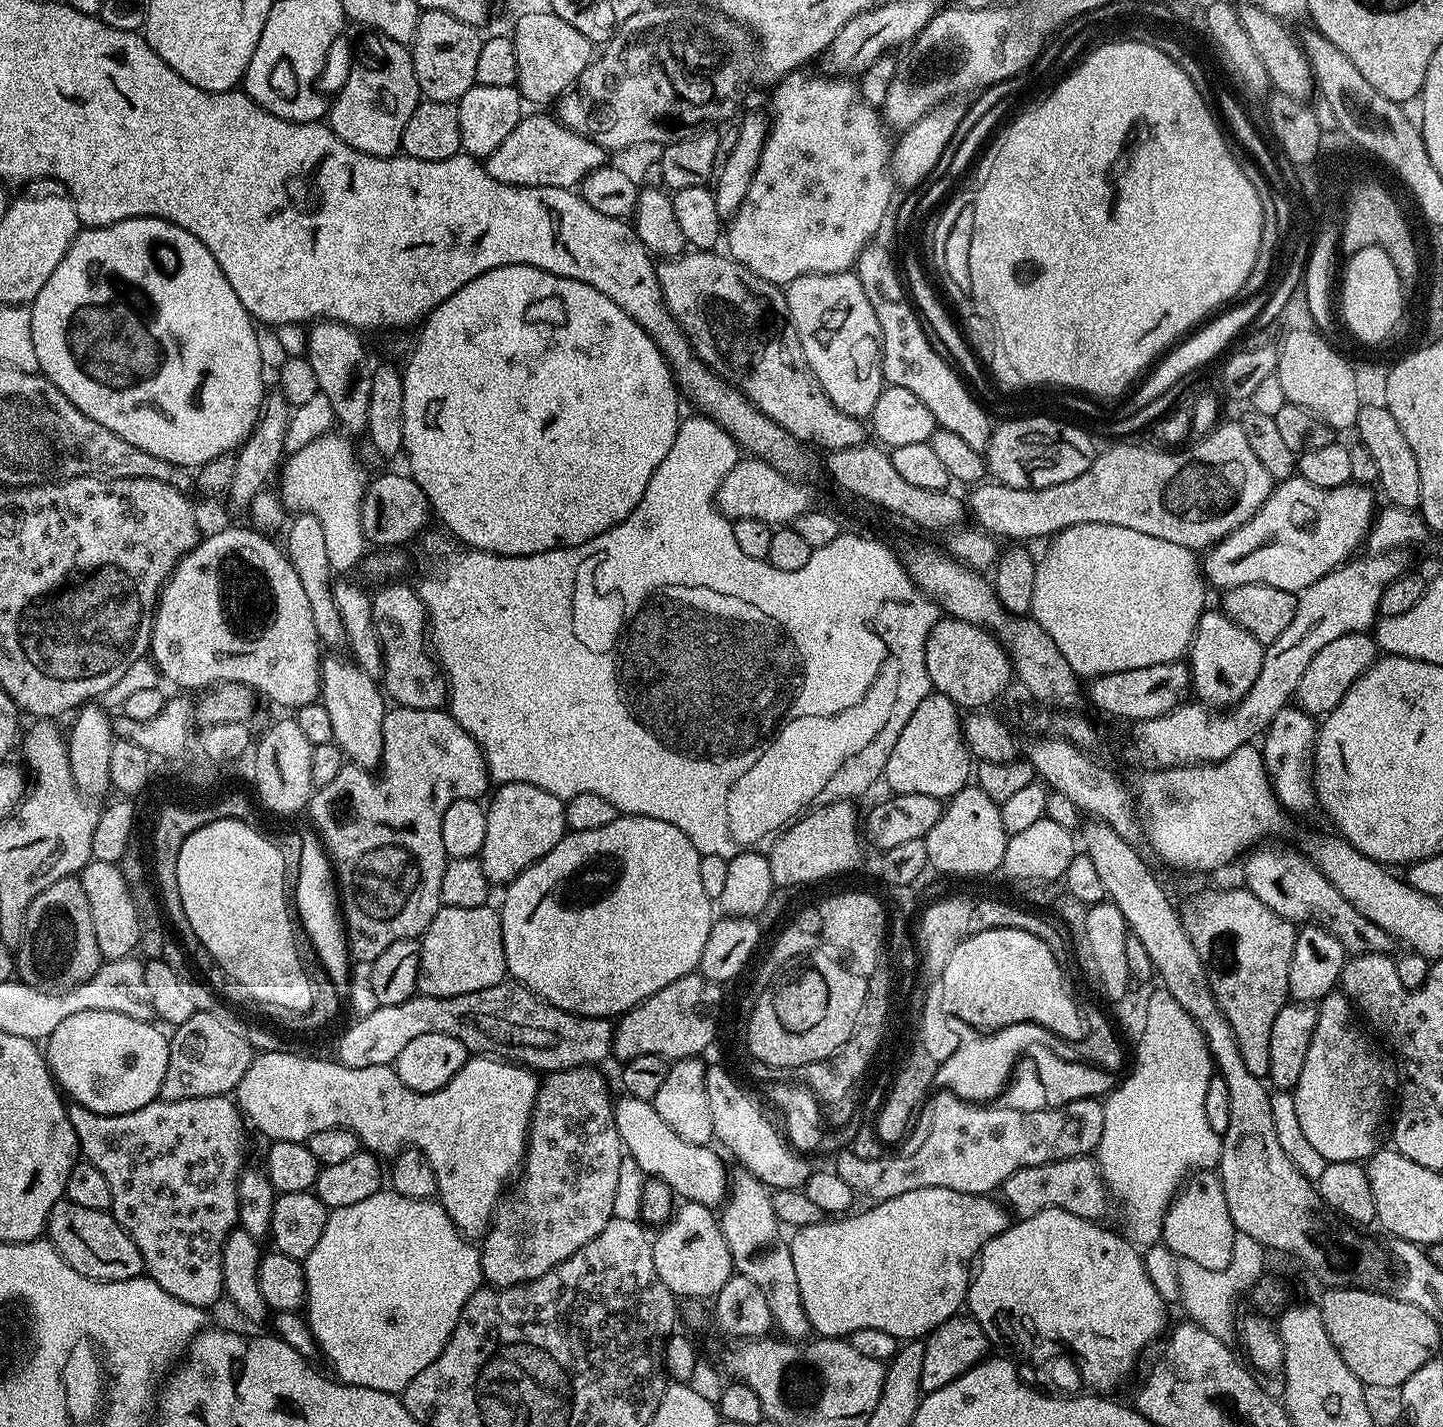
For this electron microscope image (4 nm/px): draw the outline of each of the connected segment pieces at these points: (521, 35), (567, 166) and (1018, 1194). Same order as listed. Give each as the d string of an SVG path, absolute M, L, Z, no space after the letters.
M554 13L548 14L526 14L515 17L516 29L510 32L514 42L514 51L518 57L518 78L515 87L519 88L520 95L525 101L532 104L548 104L559 101L560 97L576 83L576 79L586 70L586 66L593 59L593 41L586 38L586 34L578 34L570 22L562 22Z
M525 115L518 126L510 130L506 142L487 156L486 167L490 178L498 178L498 182L513 184L516 188L554 186L575 189L594 170L605 167L604 156L606 149L598 146L598 142L570 130L555 115Z
M1075 1156L1069 1160L1018 1170L1004 1180L1003 1192L1007 1207L1020 1218L1033 1216L1047 1208L1061 1208L1070 1214L1100 1222L1105 1219L1103 1216L1108 1212L1110 1201L1110 1193L1104 1186L1097 1161L1088 1156Z

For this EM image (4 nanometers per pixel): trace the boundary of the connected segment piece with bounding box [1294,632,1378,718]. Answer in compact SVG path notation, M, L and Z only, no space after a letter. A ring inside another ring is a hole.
M1368 632L1342 634L1342 638L1334 638L1334 642L1326 642L1314 658L1310 658L1310 666L1302 674L1298 682L1295 703L1313 718L1323 718L1333 712L1342 702L1346 690L1359 678L1366 669L1378 659L1376 641Z

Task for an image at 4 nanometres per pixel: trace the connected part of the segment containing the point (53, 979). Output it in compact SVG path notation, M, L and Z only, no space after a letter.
M67 876L54 882L54 886L46 886L46 890L42 890L26 910L24 936L14 952L15 975L25 984L63 990L89 980L99 970L101 963L98 938L94 934L94 922L90 918L90 902L86 902L86 890L82 890L79 879Z

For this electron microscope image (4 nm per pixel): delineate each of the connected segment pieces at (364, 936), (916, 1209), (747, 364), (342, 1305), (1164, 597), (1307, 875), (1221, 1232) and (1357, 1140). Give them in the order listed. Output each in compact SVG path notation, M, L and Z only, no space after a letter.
M392 706L384 713L384 725L382 734L388 732L388 774L373 774L367 768L360 768L354 763L345 763L342 770L330 782L330 786L322 786L315 789L312 799L308 802L307 815L312 815L315 831L322 841L323 849L331 861L332 870L335 873L335 883L338 885L339 899L342 901L342 916L346 921L346 937L348 950L353 961L374 961L386 946L390 946L399 940L414 940L423 937L424 932L430 926L430 922L440 913L440 891L442 890L442 874L446 870L449 857L446 854L446 846L442 846L442 818L446 810L459 800L480 800L483 792L489 791L490 777L488 764L484 760L484 752L478 746L478 742L466 730L462 730L460 723L451 714L444 710L431 708L430 710L418 710L417 708L401 708Z
M923 1188L922 1190L906 1190L906 1194L898 1194L898 1198L890 1198L873 1203L872 1208L860 1212L857 1216L845 1215L843 1218L832 1218L827 1222L821 1222L814 1226L795 1229L791 1233L790 1247L794 1258L794 1274L798 1274L798 1290L802 1290L802 1302L812 1323L812 1332L820 1338L848 1338L854 1330L886 1330L898 1342L916 1342L927 1337L942 1322L946 1322L951 1316L957 1315L965 1307L968 1298L968 1286L970 1273L974 1268L974 1261L979 1257L980 1251L998 1234L1006 1231L1010 1223L1010 1212L999 1199L985 1194L962 1194L958 1190L946 1190L945 1188Z
M720 250L685 251L683 256L668 258L663 262L657 263L656 273L658 274L658 282L662 286L664 301L668 303L670 314L678 322L678 326L691 342L692 349L696 351L698 359L700 359L706 367L713 369L717 376L721 376L721 378L728 381L729 384L736 385L753 406L758 410L762 410L762 414L766 414L771 420L778 422L778 426L782 426L782 430L786 430L790 433L795 440L807 442L809 445L817 444L818 447L824 448L823 450L849 448L850 446L858 446L859 444L865 443L866 436L864 436L864 428L860 425L863 423L861 423L857 417L838 410L834 406L834 402L830 402L826 390L822 390L818 378L809 370L808 363L804 357L804 351L802 350L802 342L798 342L798 334L788 319L788 298L782 291L781 285L772 284L766 278L754 274L754 270L742 266L737 260L733 260L731 256Z
M381 1190L370 1198L362 1198L362 1202L354 1202L354 1206L342 1206L331 1209L328 1213L326 1230L322 1230L322 1238L314 1250L302 1262L304 1266L304 1290L306 1293L306 1319L308 1329L316 1339L316 1346L321 1357L328 1359L328 1364L333 1368L335 1379L341 1384L353 1384L354 1386L366 1386L370 1390L382 1390L393 1394L403 1393L404 1387L414 1382L414 1377L422 1374L438 1354L446 1346L458 1318L462 1314L462 1306L471 1298L484 1280L484 1271L480 1265L480 1254L477 1245L469 1242L456 1228L456 1223L446 1214L444 1205L431 1200L415 1200L406 1198L402 1194L391 1190Z
M1098 522L1063 528L1049 544L1048 553L1039 557L1036 566L1030 616L1054 638L1054 646L1062 650L1062 658L1077 676L1091 678L1118 670L1175 664L1191 649L1200 616L1206 611L1206 580L1193 549L1142 534L1142 530Z
M1264 842L1253 847L1243 857L1244 880L1243 887L1258 898L1274 914L1291 920L1300 926L1305 922L1318 922L1338 942L1342 942L1345 953L1361 956L1367 952L1395 953L1397 941L1386 930L1379 928L1370 918L1366 918L1346 898L1342 898L1340 891L1321 874L1319 868L1308 859L1307 855L1291 852L1288 848L1279 848L1276 844Z
M1197 1169L1186 1176L1173 1193L1171 1206L1164 1215L1162 1244L1179 1259L1195 1262L1206 1270L1222 1270L1230 1264L1236 1239L1238 1231L1231 1219L1218 1174L1211 1169Z
M1340 990L1319 1001L1310 1050L1291 1093L1307 1141L1327 1162L1367 1161L1381 1147L1380 1131L1388 1112L1384 1064L1371 1038L1356 1025L1352 1011L1352 1001Z

